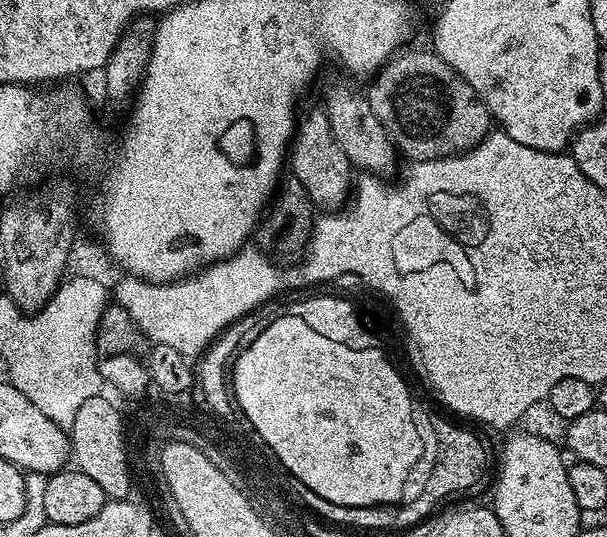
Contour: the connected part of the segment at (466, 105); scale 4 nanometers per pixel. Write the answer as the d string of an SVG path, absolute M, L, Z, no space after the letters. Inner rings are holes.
M402 49L393 55L367 89L367 97L379 124L402 155L413 162L452 158L464 154L491 133L489 109L478 100L476 92L432 49ZM413 106L425 113L425 126L417 126Z

